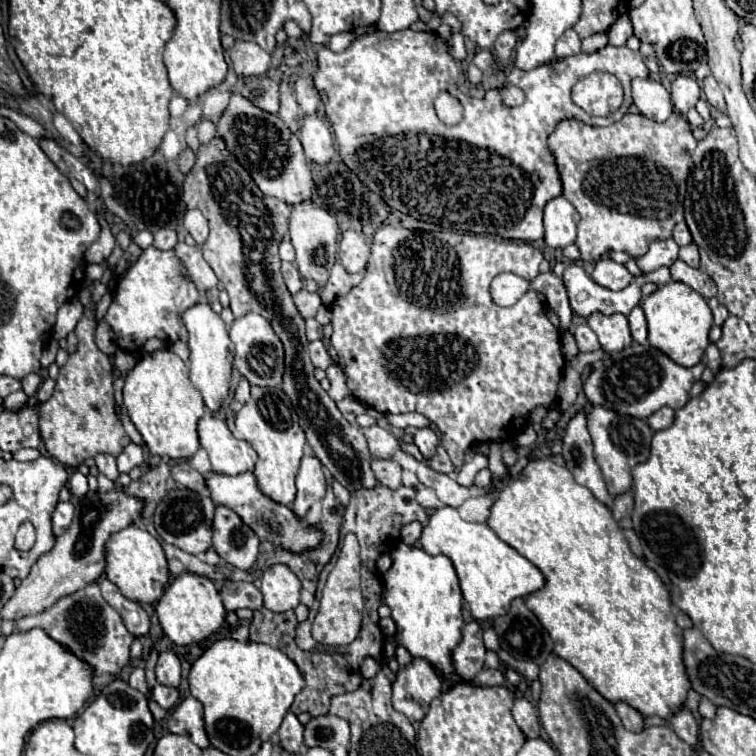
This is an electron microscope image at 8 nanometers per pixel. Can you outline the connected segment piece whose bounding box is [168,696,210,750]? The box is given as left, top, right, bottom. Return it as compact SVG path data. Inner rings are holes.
M188 696L184 698L168 716L168 730L172 734L188 734L194 744L198 744L202 750L210 746L210 740L204 730L204 708L202 704Z

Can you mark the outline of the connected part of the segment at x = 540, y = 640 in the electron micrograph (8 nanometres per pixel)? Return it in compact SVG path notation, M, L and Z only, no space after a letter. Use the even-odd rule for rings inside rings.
M522 598L512 602L506 616L494 620L494 630L500 638L502 650L516 660L528 660L540 666L552 654L552 640L548 632L526 608Z

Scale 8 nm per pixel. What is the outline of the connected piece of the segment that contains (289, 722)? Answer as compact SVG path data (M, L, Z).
M288 712L282 726L280 726L280 730L278 730L278 740L280 740L282 748L286 748L288 754L298 754L298 752L304 750L302 732L304 732L304 726L296 718L296 714Z

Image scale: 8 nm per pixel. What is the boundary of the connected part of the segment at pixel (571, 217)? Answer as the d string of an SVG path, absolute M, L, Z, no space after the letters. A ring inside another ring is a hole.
M558 196L550 200L544 208L544 242L550 248L566 248L576 240L578 228L578 212L576 208L564 198Z

